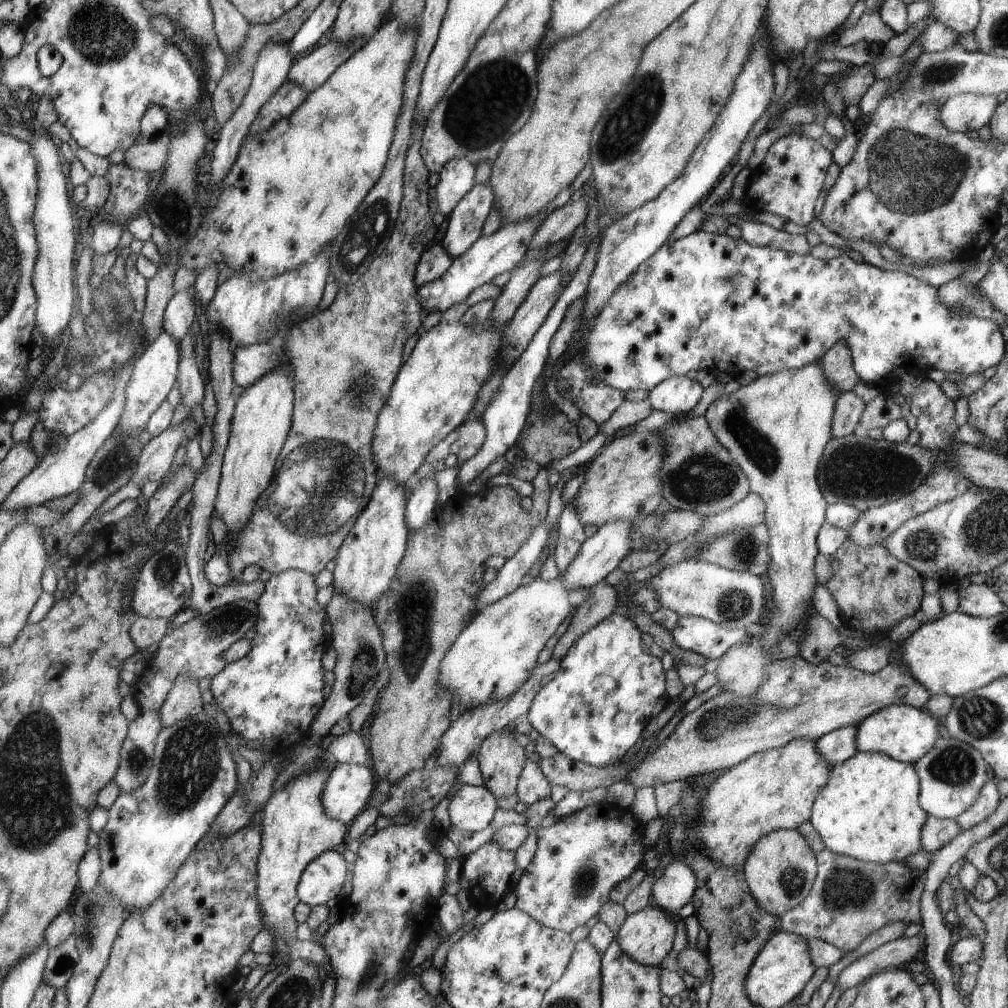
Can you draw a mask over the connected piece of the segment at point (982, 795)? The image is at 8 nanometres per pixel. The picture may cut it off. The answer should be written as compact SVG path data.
M991 775L980 790L977 802L960 814L955 822L960 826L961 831L982 823L999 806L1000 800L1001 795L997 790L996 779Z

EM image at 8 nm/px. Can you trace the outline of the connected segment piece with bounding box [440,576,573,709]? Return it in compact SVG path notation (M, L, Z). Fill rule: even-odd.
M558 576L554 580L544 581L533 578L533 582L520 586L505 598L478 609L473 620L462 630L460 637L453 643L452 649L445 655L441 663L441 686L459 699L460 708L480 707L489 705L491 701L505 701L512 697L537 668L538 652L544 648L550 636L554 636L556 628L564 622L567 616L572 614L572 602L570 602L570 590Z

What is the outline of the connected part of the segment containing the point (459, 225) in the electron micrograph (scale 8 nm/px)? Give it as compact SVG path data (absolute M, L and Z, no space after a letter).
M477 184L465 195L462 202L448 218L448 229L442 240L442 248L450 258L460 258L481 238L482 228L492 208L496 206L493 187Z

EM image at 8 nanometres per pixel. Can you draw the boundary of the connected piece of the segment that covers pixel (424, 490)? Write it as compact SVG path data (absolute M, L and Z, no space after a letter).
M430 475L425 476L408 496L408 508L405 510L405 520L410 532L422 529L436 514L438 505L438 484Z

